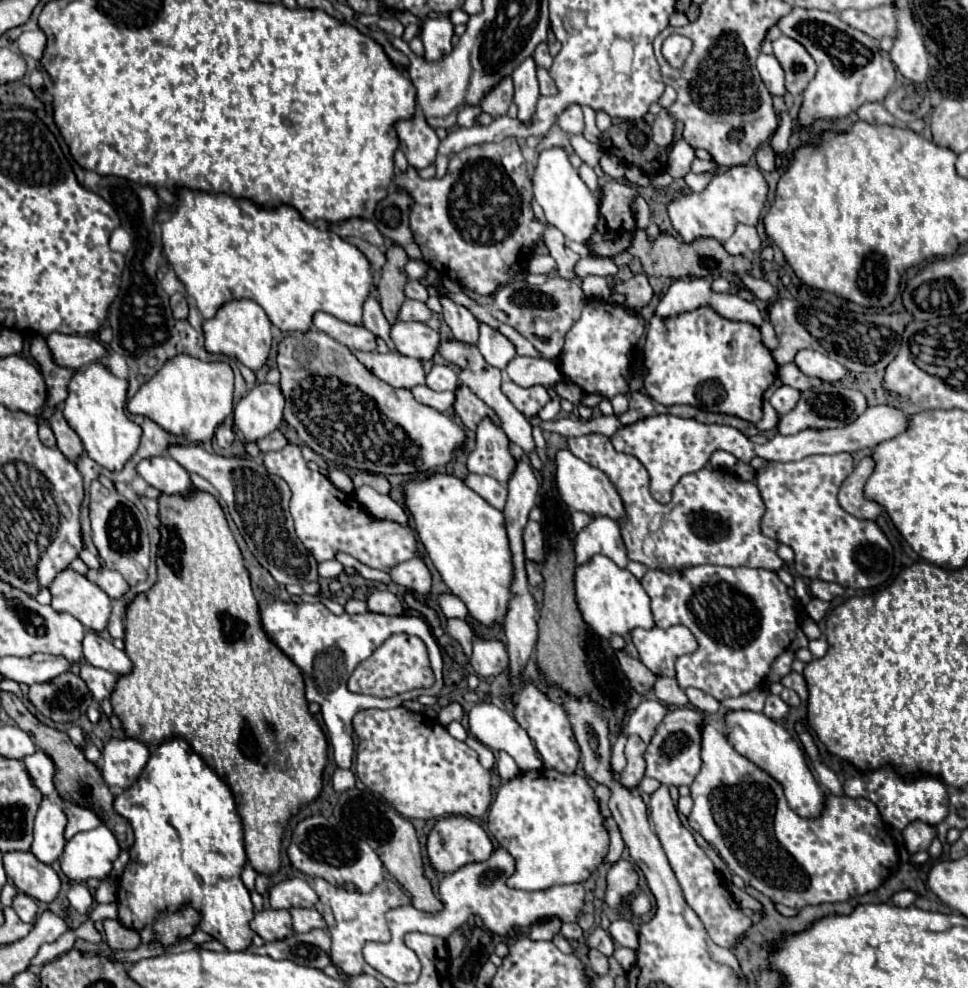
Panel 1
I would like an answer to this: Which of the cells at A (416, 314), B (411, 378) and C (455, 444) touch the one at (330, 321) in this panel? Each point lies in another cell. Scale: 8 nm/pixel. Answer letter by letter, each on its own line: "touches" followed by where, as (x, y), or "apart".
A: apart
B: touches (364, 350)
C: touches (333, 338)

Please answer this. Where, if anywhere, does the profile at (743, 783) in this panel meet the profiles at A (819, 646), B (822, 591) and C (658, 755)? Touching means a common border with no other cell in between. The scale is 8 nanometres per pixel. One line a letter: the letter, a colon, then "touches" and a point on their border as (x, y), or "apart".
A: apart
B: apart
C: touches (700, 753)

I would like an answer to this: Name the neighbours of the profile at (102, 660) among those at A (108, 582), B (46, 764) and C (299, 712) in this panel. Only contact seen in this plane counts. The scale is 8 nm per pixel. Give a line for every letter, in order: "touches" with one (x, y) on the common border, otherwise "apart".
A: apart
B: apart
C: touches (130, 661)

